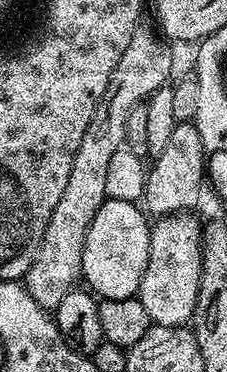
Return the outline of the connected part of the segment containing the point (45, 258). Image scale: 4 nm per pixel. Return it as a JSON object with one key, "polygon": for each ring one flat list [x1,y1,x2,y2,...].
{"polygon":[[139,25,134,30,132,41,128,41,128,49,124,49,124,57,120,57,116,69,112,69,104,97,100,97,92,113,92,121,84,133,84,141,80,141,80,149,76,149,72,173,68,173,68,185,56,209,52,211,38,255,25,273,24,286,27,293,47,313,57,309,66,294,75,290,77,283,74,282,79,282,88,225,92,225,96,209,100,209,100,205,107,199,104,180,108,177,108,164,126,142,130,114,137,107,139,110,169,80,166,79,170,75,167,40,153,26,150,27]]}

